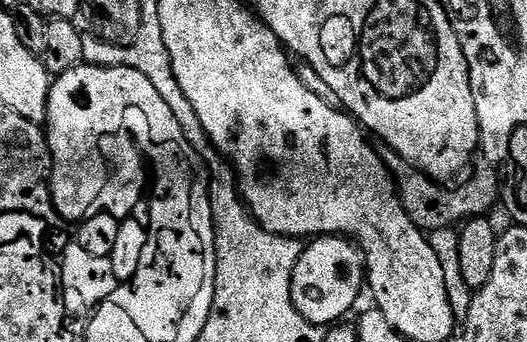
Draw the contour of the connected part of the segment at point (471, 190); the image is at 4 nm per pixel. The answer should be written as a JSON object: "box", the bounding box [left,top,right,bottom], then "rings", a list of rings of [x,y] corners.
{"box":[396,167,500,231],"rings":[[[485,167],[486,169],[478,169],[474,173],[474,178],[471,179],[470,182],[467,183],[467,185],[462,185],[459,187],[459,189],[446,189],[450,187],[443,187],[437,180],[431,179],[427,177],[425,174],[422,174],[421,172],[418,171],[410,171],[410,174],[407,175],[407,177],[398,177],[396,181],[396,189],[397,192],[400,194],[402,198],[402,203],[405,205],[406,210],[408,211],[408,215],[410,216],[411,219],[413,219],[416,224],[418,224],[419,229],[423,231],[431,231],[430,229],[446,229],[449,227],[449,225],[454,225],[457,226],[459,223],[465,223],[470,220],[472,217],[480,217],[486,214],[489,214],[491,211],[489,210],[490,208],[493,207],[495,204],[496,206],[499,204],[500,201],[500,177],[497,172],[493,168],[490,167]]]}

